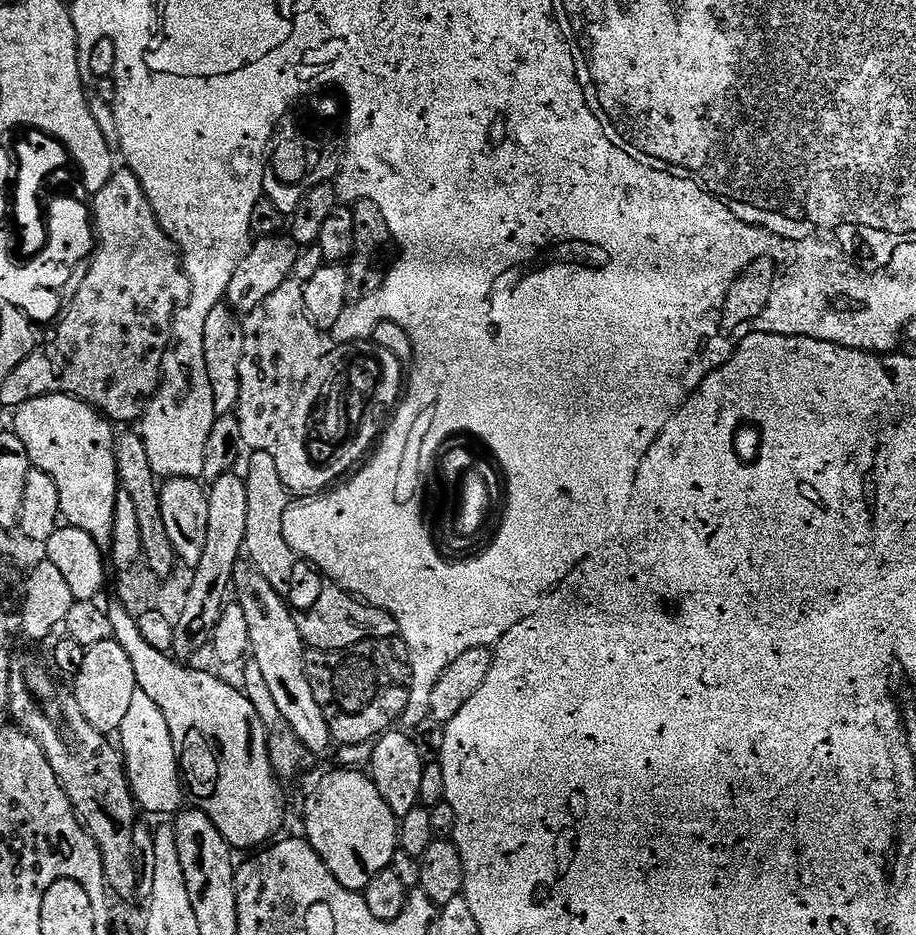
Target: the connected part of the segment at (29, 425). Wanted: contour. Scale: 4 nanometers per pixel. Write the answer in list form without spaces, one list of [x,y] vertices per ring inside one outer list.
[[[63,392],[27,400],[15,409],[14,416],[14,430],[26,446],[29,461],[39,471],[50,474],[58,486],[61,517],[71,527],[86,530],[97,544],[107,545],[116,530],[118,491],[113,425],[85,400]]]

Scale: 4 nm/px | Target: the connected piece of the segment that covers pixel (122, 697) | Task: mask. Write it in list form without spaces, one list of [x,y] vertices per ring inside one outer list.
[[[113,638],[85,648],[82,670],[78,670],[74,684],[76,684],[75,711],[80,712],[82,718],[86,718],[86,722],[95,732],[119,733],[130,701],[138,691],[134,678],[134,665],[130,662],[126,650],[122,650],[120,643]]]

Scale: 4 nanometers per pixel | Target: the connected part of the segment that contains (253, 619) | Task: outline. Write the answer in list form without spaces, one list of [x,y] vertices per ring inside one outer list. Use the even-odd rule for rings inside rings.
[[[240,562],[236,565],[234,577],[235,603],[242,606],[242,611],[246,613],[246,622],[250,629],[250,660],[251,663],[262,670],[262,679],[266,681],[266,687],[270,690],[274,703],[278,705],[278,714],[281,721],[286,725],[287,731],[299,740],[305,753],[316,756],[324,756],[328,752],[328,747],[333,747],[334,741],[330,734],[330,726],[326,726],[326,718],[322,718],[322,706],[314,699],[314,690],[310,690],[310,682],[306,678],[306,662],[304,654],[306,645],[298,626],[292,617],[292,611],[288,608],[288,603],[276,593],[274,586],[264,575],[258,571],[251,563]]]

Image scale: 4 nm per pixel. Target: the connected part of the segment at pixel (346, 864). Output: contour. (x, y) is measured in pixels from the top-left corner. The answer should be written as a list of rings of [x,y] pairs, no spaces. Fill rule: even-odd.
[[[340,770],[324,776],[304,804],[306,839],[324,859],[324,865],[344,888],[363,893],[379,872],[398,856],[398,817],[378,794],[371,775],[360,770]]]

